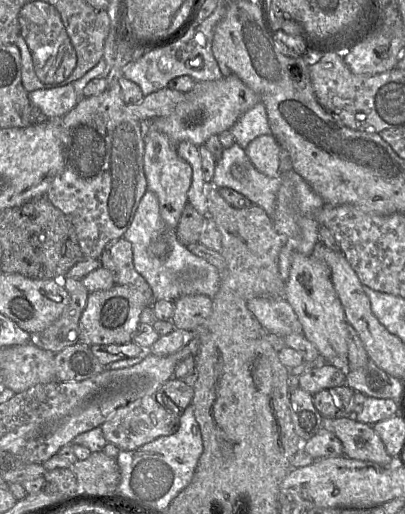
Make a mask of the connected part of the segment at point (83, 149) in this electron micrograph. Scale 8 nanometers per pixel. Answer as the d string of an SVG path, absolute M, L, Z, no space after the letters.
M125 43L116 45L114 65L111 69L108 67L105 69L105 90L98 95L81 97L75 107L61 118L61 141L65 165L63 171L53 180L45 196L72 222L85 258L100 259L109 242L123 237L133 220L141 198L148 190L144 173L142 122L125 112L126 104L119 84L123 76L123 67L142 55L140 49L131 49Z

